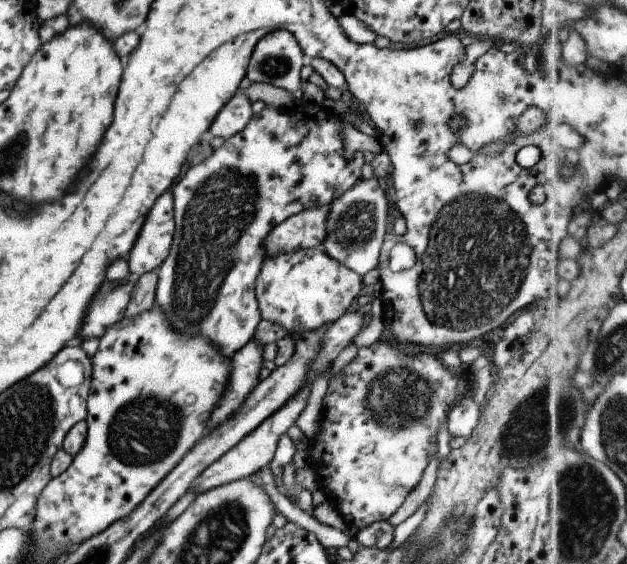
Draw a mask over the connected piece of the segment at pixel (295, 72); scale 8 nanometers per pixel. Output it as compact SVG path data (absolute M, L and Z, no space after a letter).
M278 30L262 36L254 48L254 54L250 56L250 66L246 68L246 78L252 83L272 84L276 88L283 88L299 97L302 94L301 68L304 66L303 54L297 38L291 32Z

